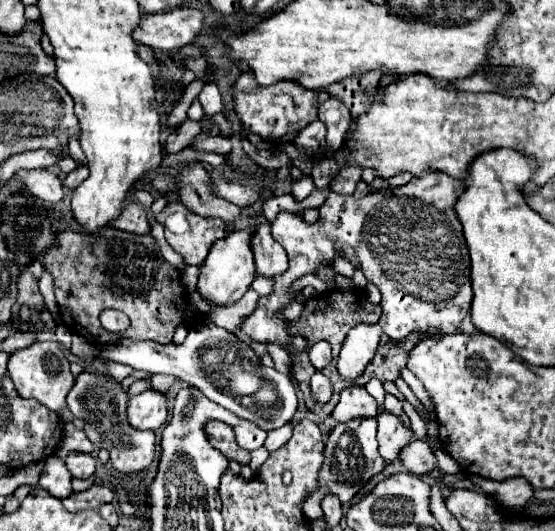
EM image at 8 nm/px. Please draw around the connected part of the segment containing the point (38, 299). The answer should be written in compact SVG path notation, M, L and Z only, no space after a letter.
M35 262L31 264L31 268L27 268L27 272L21 272L19 276L19 296L17 296L17 304L19 306L29 306L33 312L43 312L43 296L39 292L39 278L43 274L43 264Z

